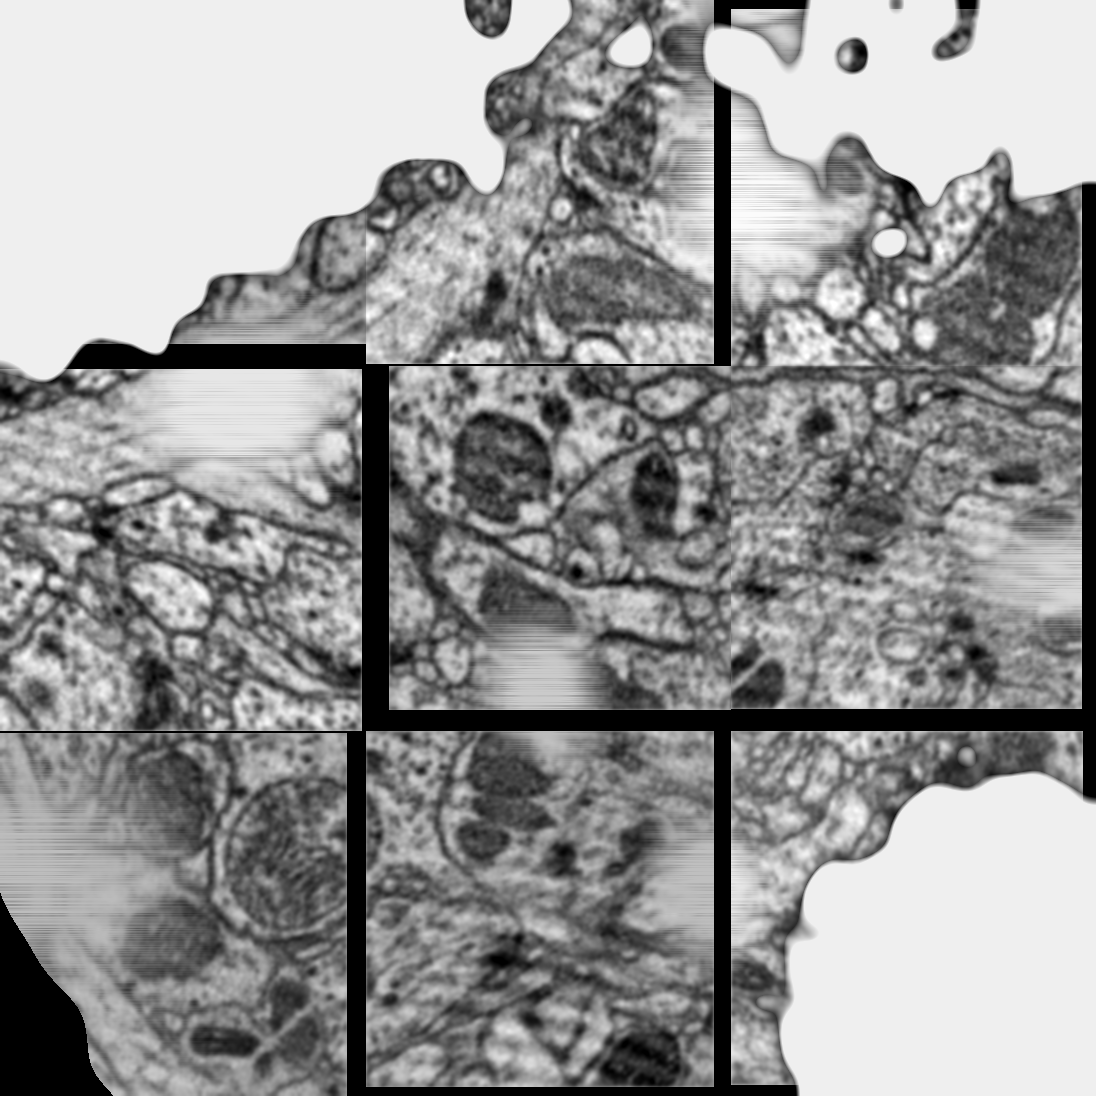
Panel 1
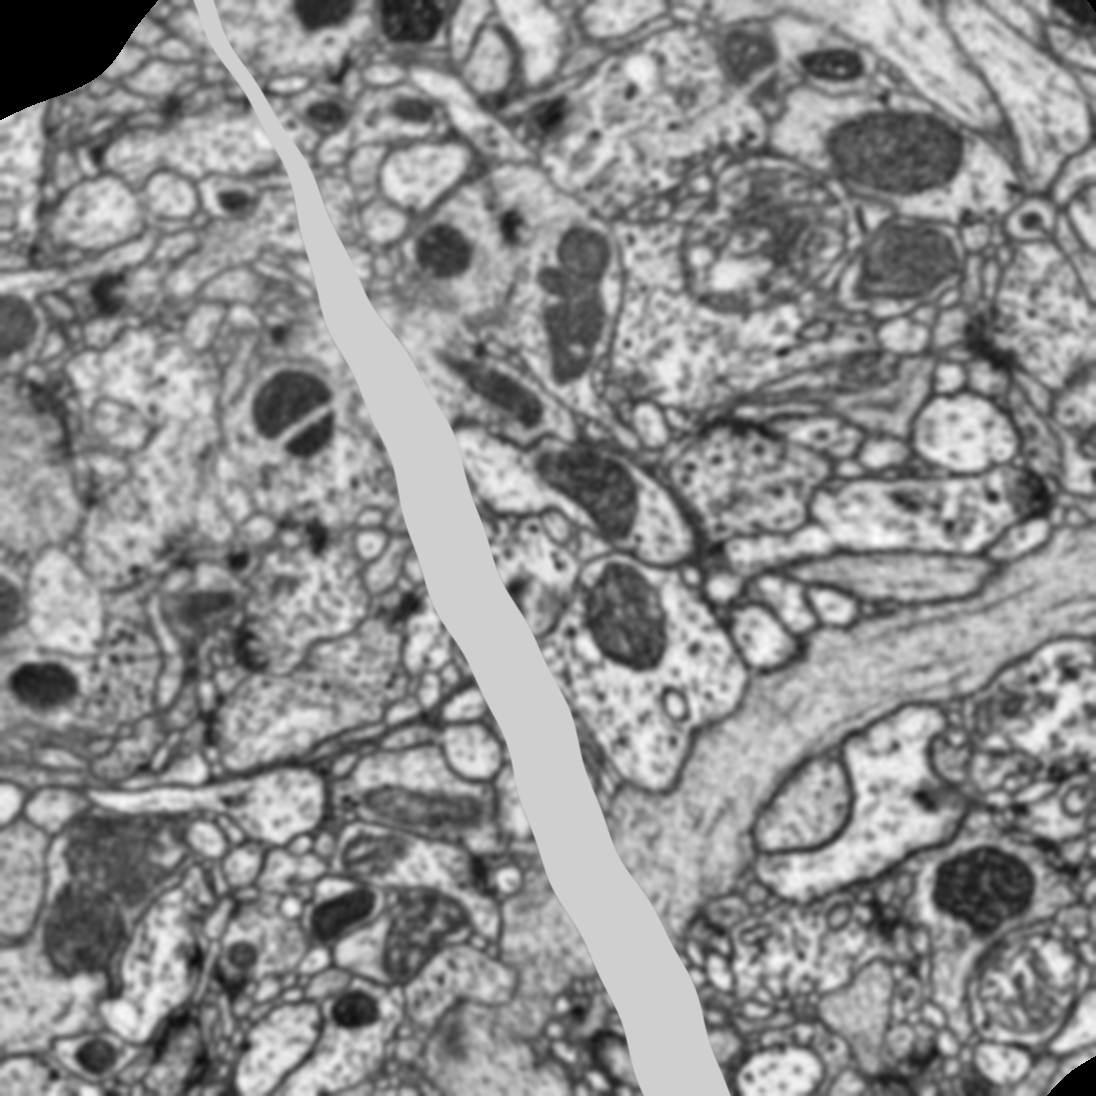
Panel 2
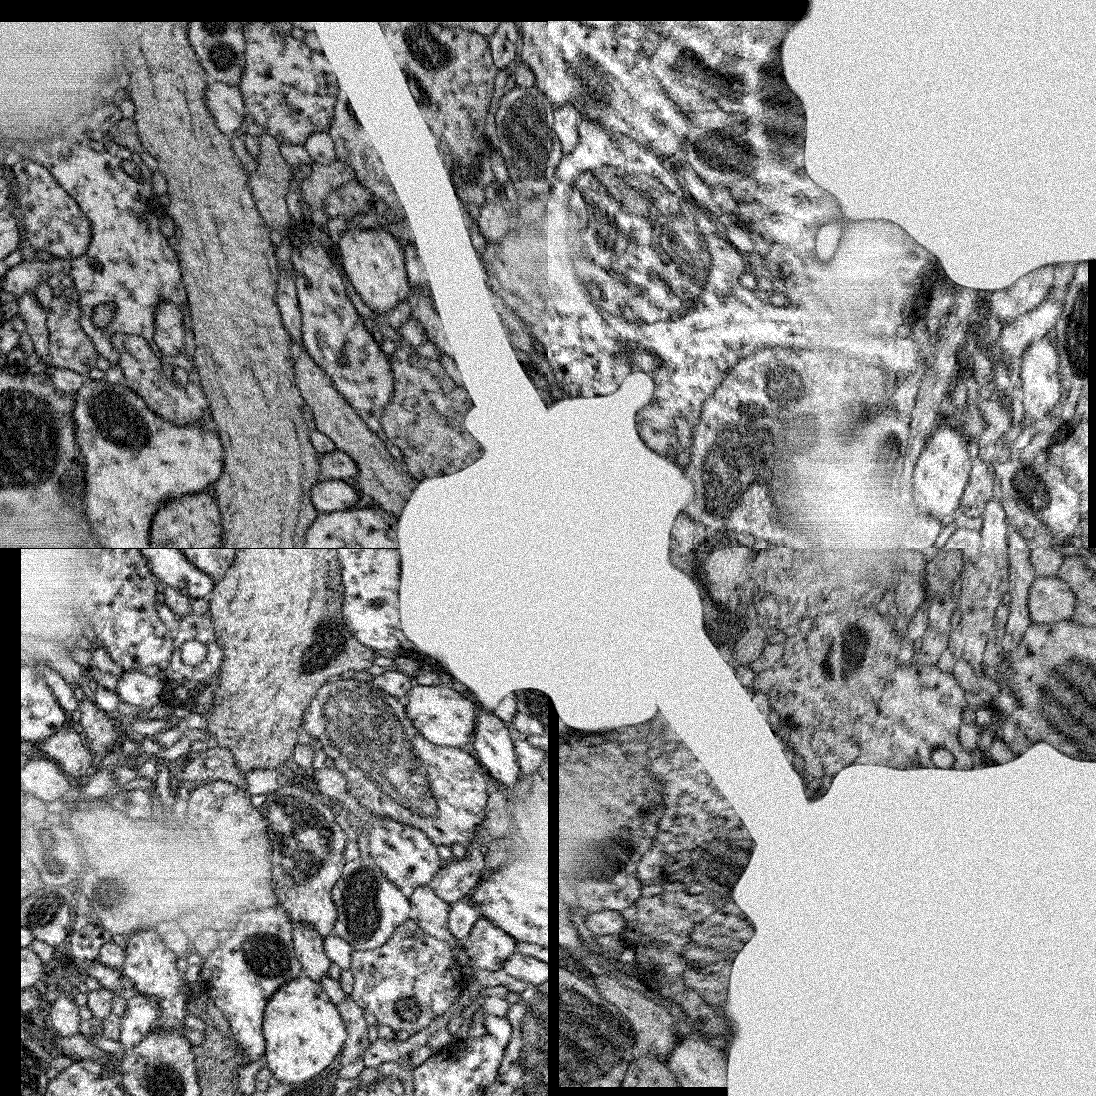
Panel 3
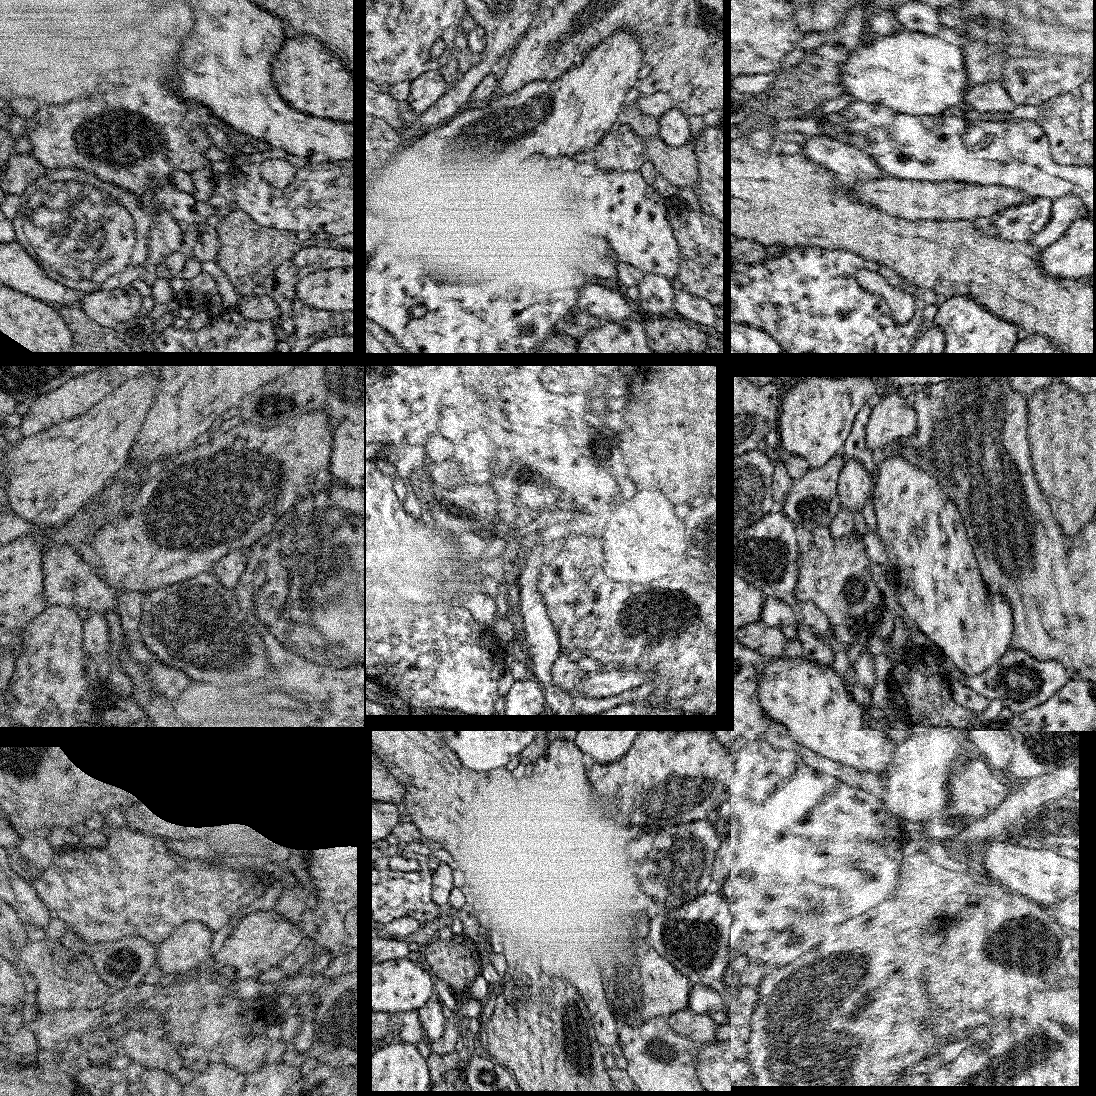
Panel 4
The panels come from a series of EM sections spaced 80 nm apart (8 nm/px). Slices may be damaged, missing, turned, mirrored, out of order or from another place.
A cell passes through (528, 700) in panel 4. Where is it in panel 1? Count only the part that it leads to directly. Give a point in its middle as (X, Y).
(884, 399)

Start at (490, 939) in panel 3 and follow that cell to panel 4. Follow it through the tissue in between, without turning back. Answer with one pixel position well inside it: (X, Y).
(854, 485)

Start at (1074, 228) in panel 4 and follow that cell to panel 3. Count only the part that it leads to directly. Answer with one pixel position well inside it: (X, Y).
(330, 495)

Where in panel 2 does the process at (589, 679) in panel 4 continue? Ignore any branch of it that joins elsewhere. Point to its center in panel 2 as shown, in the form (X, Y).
(48, 757)

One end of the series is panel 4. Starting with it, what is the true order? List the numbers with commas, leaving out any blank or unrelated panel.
4, 2, 1, 3

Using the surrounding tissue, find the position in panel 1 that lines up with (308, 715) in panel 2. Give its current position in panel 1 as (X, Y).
(783, 413)

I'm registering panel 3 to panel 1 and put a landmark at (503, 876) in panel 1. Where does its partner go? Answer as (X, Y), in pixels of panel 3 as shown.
(833, 365)

